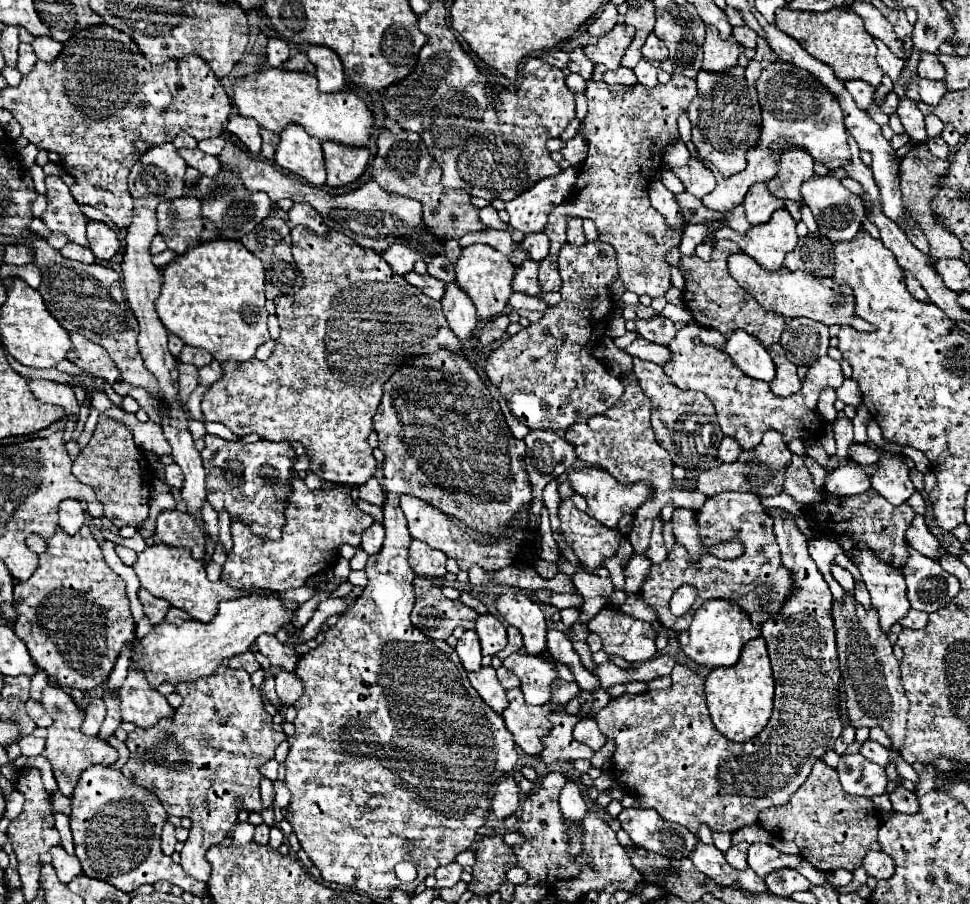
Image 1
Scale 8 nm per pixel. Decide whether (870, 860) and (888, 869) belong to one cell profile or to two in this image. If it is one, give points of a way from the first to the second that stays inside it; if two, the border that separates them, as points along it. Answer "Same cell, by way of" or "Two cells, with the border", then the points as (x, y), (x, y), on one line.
Same cell, by way of (884, 857)

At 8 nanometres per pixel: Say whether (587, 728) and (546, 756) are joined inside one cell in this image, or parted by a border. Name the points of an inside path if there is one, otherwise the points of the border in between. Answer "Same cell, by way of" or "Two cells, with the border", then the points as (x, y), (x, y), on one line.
Two cells, with the border (581, 718), (574, 727), (574, 737), (576, 741), (587, 745), (595, 752)

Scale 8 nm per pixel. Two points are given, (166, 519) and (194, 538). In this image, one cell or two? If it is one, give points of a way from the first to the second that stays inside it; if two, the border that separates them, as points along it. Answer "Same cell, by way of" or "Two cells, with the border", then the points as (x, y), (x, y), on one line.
Same cell, by way of (179, 529)

